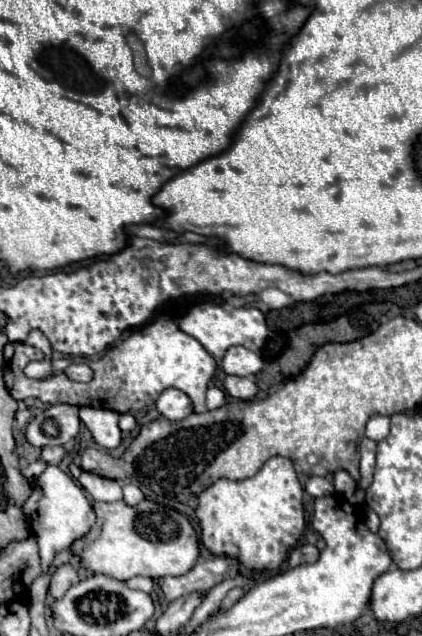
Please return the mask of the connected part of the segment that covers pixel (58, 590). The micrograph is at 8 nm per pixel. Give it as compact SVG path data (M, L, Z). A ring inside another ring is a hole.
M66 563L66 565L58 567L56 573L52 575L48 593L50 593L54 599L62 599L64 593L68 591L68 587L76 585L78 581L80 581L80 579L78 579L78 575L76 575L76 569L74 569L70 563Z

